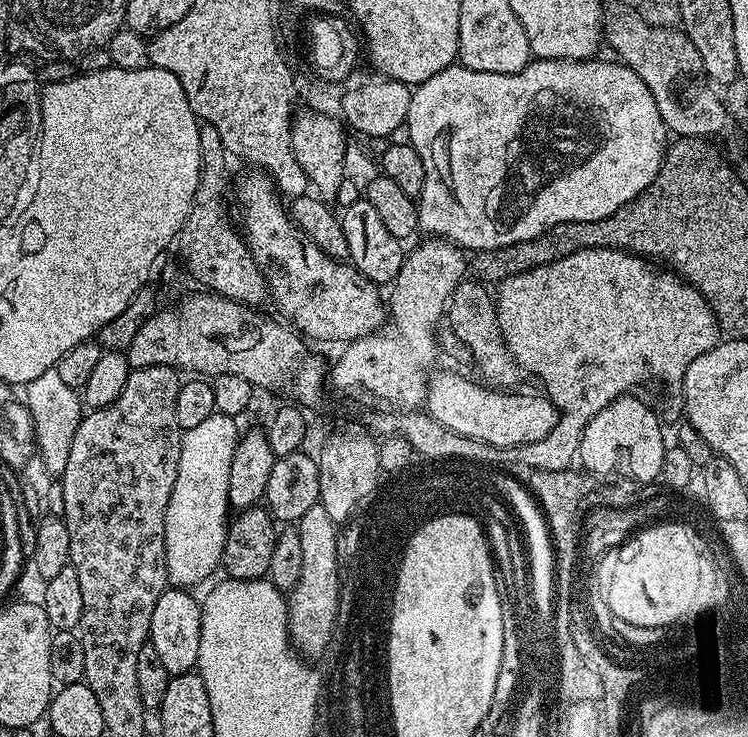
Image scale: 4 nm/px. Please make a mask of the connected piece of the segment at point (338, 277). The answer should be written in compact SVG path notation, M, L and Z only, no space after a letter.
M263 170L248 171L252 172L246 173L240 180L240 216L244 219L242 235L254 262L260 267L264 281L268 284L271 303L276 303L277 310L281 312L279 315L301 337L309 341L351 342L380 331L386 323L386 300L383 295L380 297L381 289L371 284L351 263L332 260L325 252L318 250L318 246L314 246L308 235L293 222L281 193L272 182L272 177Z

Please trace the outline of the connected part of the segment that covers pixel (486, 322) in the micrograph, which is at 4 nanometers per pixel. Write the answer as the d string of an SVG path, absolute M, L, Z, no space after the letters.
M475 278L461 280L448 300L446 324L472 351L472 363L480 371L479 379L497 390L512 390L517 387L516 379L522 372L502 338L493 293L484 288L487 287Z

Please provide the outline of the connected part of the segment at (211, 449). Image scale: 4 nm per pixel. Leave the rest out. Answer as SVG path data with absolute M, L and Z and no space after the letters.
M216 411L210 418L205 418L198 426L183 429L180 438L180 461L178 462L178 478L174 482L174 490L170 494L170 502L166 506L164 519L164 545L166 546L166 566L168 567L169 585L185 590L191 584L200 584L215 568L221 567L224 558L224 543L230 523L230 458L234 458L238 431L237 421L231 416L224 416Z

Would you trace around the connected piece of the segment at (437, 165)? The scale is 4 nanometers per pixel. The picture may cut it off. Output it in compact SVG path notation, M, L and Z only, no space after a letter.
M593 58L591 60L542 60L533 59L525 68L514 74L486 74L470 70L457 62L446 70L426 78L426 82L412 88L408 143L418 150L422 166L426 169L426 178L418 197L420 210L419 231L432 238L450 240L461 250L484 252L487 248L501 248L517 244L523 240L533 240L559 224L566 222L594 222L614 214L619 208L625 208L635 196L640 196L654 182L658 170L664 165L664 153L670 143L668 127L658 114L657 103L642 82L642 78L624 63L612 58Z

